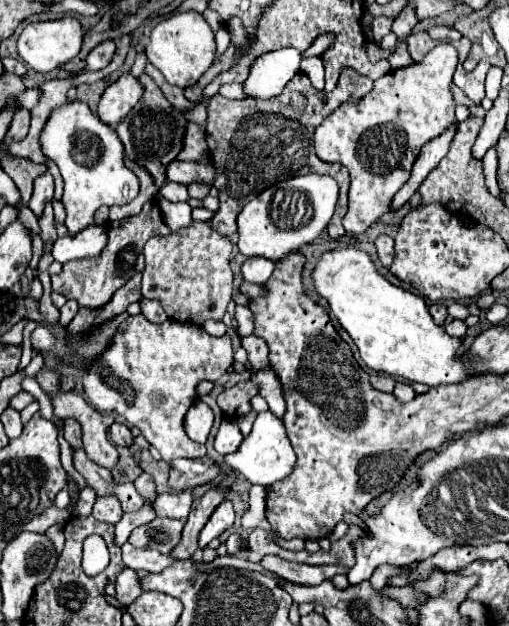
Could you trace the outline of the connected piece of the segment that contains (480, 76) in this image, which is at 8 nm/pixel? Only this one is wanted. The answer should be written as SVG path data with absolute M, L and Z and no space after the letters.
M458 62L458 68L456 68L456 74L454 74L454 84L476 104L480 104L480 100L484 98L484 78L486 78L486 72L490 68L488 62L482 62L480 66L476 66L472 72L466 72L462 68L462 62Z

